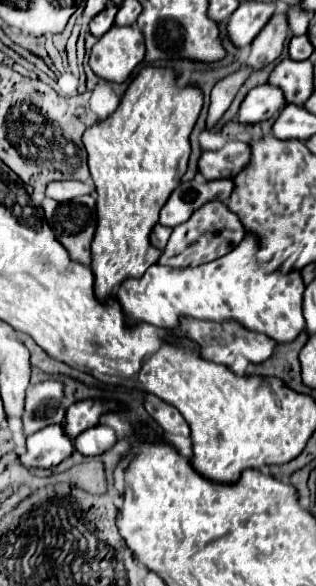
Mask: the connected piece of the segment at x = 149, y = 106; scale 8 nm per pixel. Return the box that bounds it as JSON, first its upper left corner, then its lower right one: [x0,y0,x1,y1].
[83,67,201,303]

